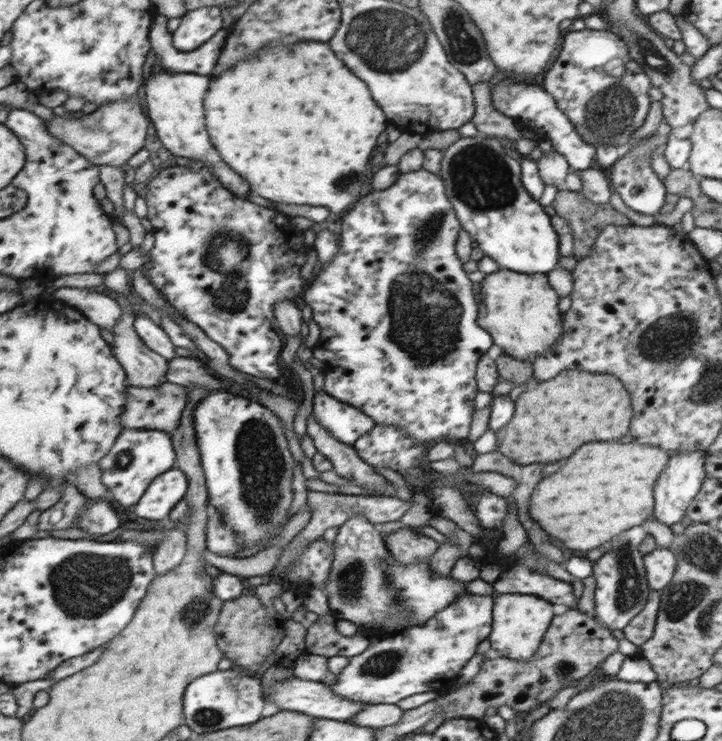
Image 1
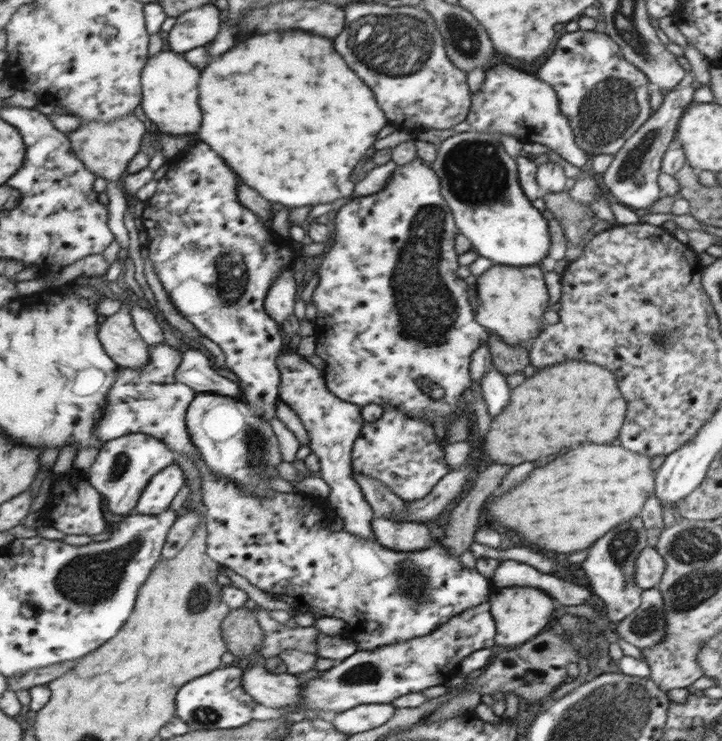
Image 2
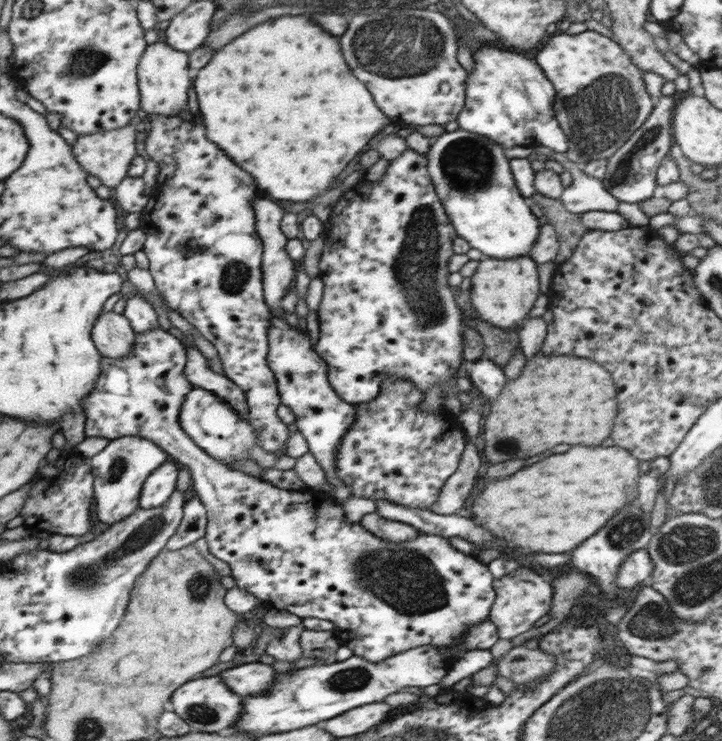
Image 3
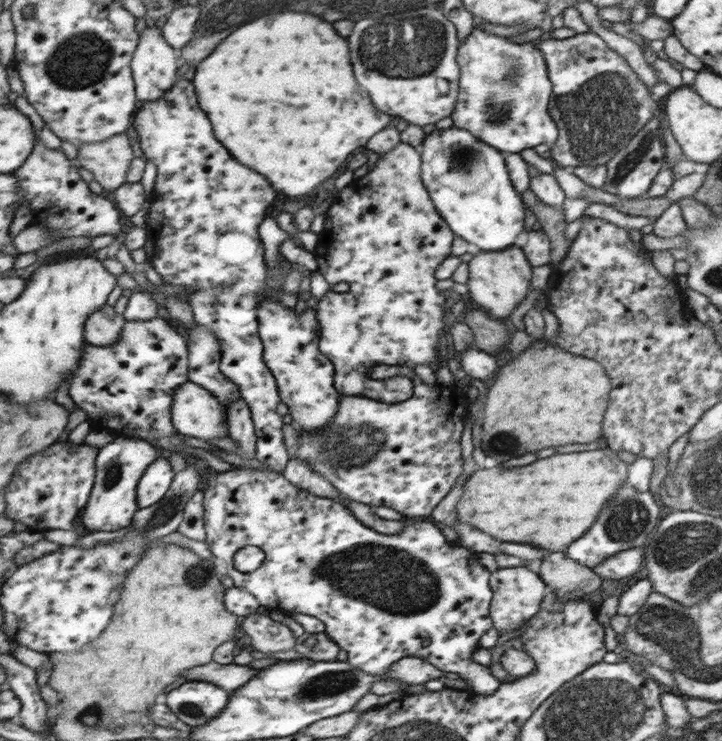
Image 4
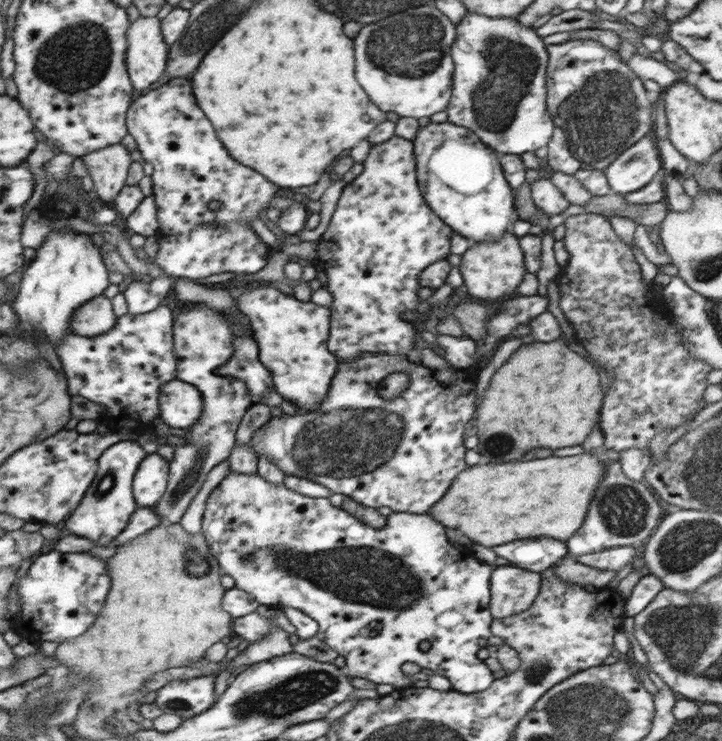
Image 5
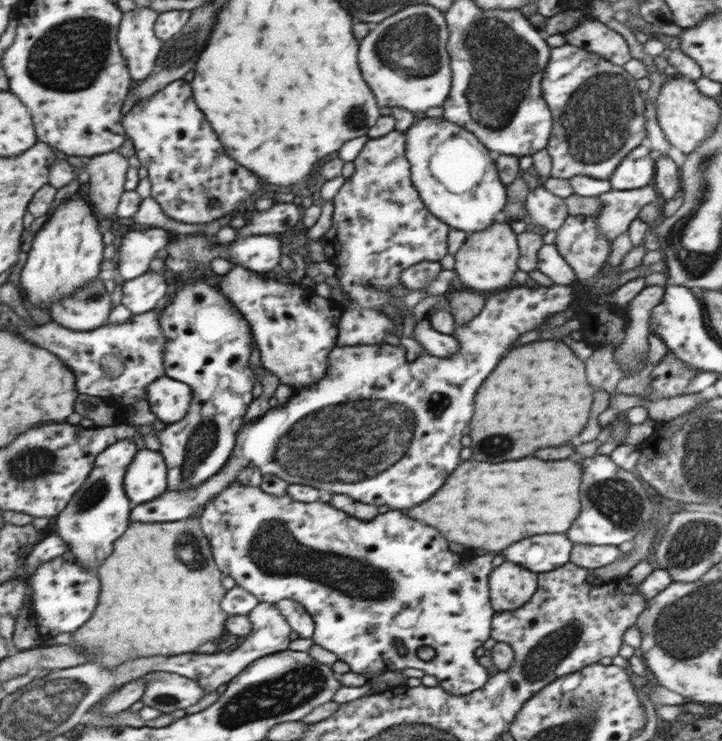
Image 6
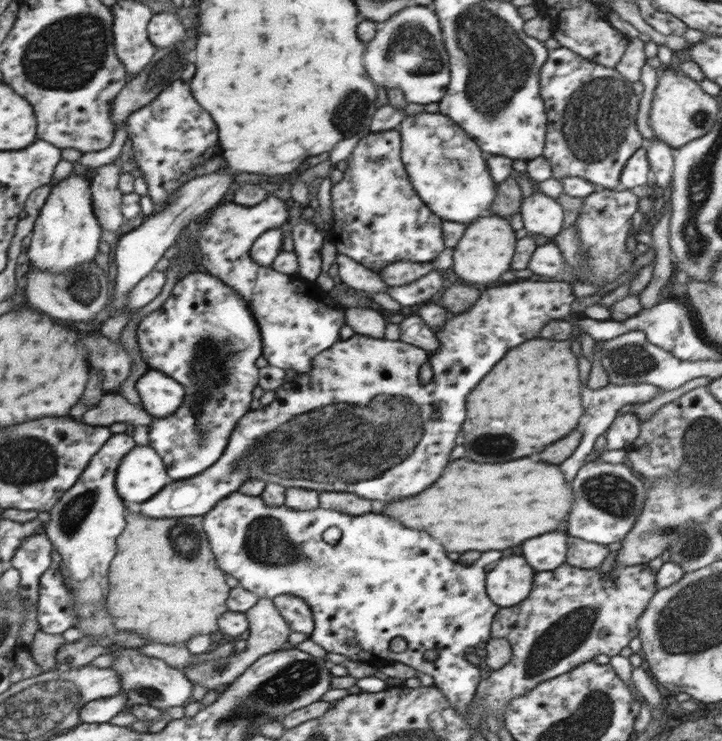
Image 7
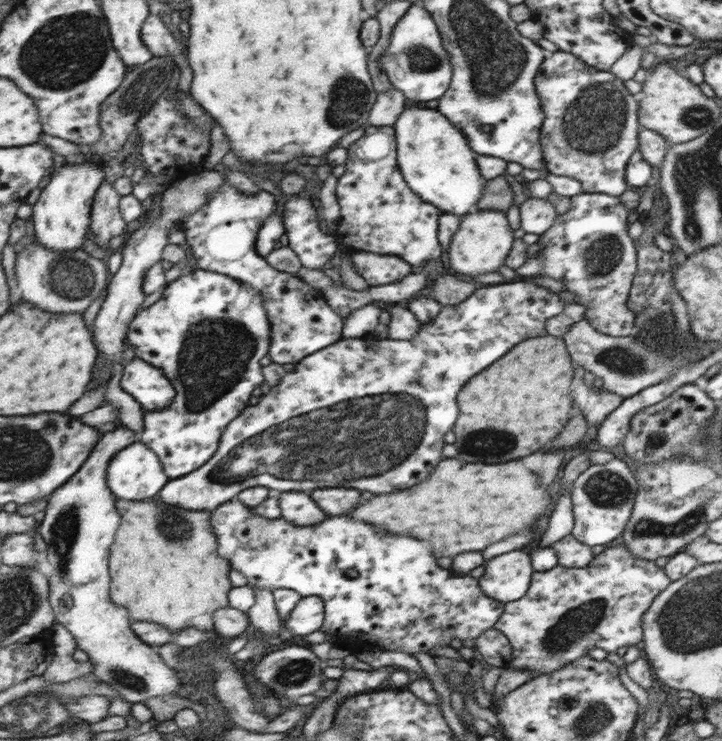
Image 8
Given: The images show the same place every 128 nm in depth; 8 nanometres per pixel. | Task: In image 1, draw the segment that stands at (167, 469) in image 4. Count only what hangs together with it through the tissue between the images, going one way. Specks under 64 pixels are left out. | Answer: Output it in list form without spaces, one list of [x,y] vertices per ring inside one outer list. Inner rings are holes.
[[[175,467],[149,485],[144,497],[134,506],[134,514],[147,521],[165,520],[185,498],[187,490],[188,479]]]

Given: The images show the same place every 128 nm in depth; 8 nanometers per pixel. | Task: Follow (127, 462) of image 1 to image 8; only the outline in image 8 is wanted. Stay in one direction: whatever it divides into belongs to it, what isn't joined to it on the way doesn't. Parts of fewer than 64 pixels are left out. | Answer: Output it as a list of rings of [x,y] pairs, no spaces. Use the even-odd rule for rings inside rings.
[[[125,426],[104,433],[93,458],[89,456],[82,470],[48,497],[39,530],[47,544],[46,558],[52,566],[48,579],[56,622],[77,638],[78,647],[85,650],[93,664],[92,672],[131,703],[145,702],[157,696],[184,696],[189,686],[185,675],[167,666],[157,650],[135,634],[129,610],[115,606],[110,595],[109,556],[121,526],[121,514],[117,509],[118,498],[107,486],[107,468],[121,450],[137,439],[139,435]]]

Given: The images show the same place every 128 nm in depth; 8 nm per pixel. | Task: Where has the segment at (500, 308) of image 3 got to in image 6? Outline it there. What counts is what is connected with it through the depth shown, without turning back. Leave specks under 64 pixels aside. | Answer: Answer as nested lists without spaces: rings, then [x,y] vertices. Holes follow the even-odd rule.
[[[497,220],[492,226],[485,228],[483,232],[468,234],[467,240],[459,246],[454,254],[454,268],[456,278],[467,288],[475,292],[495,292],[509,288],[513,284],[513,274],[517,272],[517,252],[515,234],[509,230],[507,224]]]

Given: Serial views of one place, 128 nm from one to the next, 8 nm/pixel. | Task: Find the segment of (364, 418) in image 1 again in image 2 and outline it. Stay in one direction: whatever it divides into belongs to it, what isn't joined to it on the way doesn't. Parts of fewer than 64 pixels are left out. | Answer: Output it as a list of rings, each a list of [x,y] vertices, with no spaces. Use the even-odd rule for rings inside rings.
[[[286,347],[285,354],[281,354],[281,401],[295,412],[307,432],[309,450],[319,459],[320,478],[329,486],[329,492],[326,496],[327,507],[333,516],[343,519],[341,532],[349,532],[349,534],[363,538],[363,540],[372,540],[374,536],[371,518],[374,514],[368,502],[365,502],[360,486],[352,480],[351,476],[352,445],[357,434],[360,434],[361,428],[365,425],[365,421],[360,417],[361,408],[352,403],[344,402],[343,399],[337,399],[334,394],[331,394],[328,391],[327,384],[324,383],[322,372],[317,371],[304,357],[299,357],[295,352],[289,353],[288,347]]]

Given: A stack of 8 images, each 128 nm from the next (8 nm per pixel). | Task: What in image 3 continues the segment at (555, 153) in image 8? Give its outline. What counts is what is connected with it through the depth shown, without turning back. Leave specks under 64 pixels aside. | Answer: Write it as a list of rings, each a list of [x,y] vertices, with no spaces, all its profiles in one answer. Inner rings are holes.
[[[591,30],[574,35],[562,32],[549,38],[534,60],[541,62],[545,78],[556,89],[553,114],[569,139],[564,156],[573,162],[585,164],[612,156],[651,112],[641,72],[614,39]]]

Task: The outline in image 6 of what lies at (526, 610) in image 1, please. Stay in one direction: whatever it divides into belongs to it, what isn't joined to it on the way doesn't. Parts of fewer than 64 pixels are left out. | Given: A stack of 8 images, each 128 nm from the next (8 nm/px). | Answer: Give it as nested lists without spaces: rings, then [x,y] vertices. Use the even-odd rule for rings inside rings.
[[[504,560],[489,577],[493,610],[505,613],[507,610],[519,609],[536,592],[539,584],[535,582],[539,582],[539,576],[535,576],[533,571]]]

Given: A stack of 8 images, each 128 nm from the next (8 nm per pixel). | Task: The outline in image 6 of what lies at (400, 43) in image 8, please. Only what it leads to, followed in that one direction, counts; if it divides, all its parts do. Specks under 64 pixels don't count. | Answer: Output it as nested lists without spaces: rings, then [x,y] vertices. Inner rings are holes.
[[[407,6],[376,23],[361,38],[361,70],[365,70],[365,82],[369,82],[377,106],[405,108],[413,114],[441,106],[451,80],[447,37],[444,13],[433,6]]]

